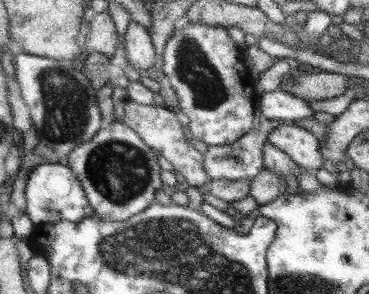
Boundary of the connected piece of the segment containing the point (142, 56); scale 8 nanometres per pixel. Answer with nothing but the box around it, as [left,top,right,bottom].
[125,21,156,70]

